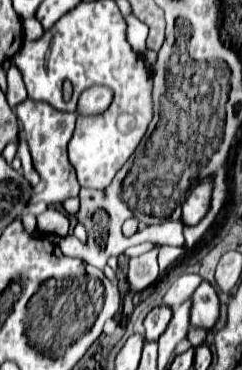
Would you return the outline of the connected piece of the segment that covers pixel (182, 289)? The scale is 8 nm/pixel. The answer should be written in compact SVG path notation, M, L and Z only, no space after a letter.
M184 274L184 276L180 276L180 278L168 288L168 292L166 292L166 296L164 296L164 304L168 304L168 306L174 308L174 306L178 306L180 302L186 302L202 282L204 282L204 278L198 276L198 274Z

